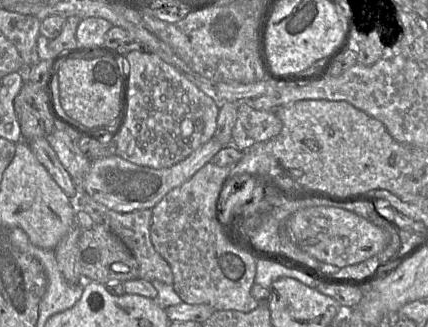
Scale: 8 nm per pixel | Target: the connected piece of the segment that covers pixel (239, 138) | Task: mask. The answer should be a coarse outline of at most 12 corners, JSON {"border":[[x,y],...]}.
{"border":[[238,103],[232,145],[245,151],[279,135],[275,112]]}

